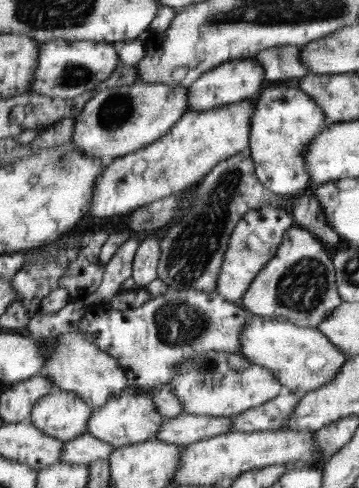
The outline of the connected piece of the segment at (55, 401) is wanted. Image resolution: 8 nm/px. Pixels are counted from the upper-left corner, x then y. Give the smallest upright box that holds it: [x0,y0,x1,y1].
[29,388,94,441]

